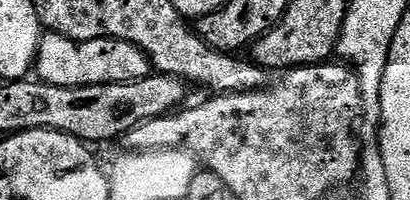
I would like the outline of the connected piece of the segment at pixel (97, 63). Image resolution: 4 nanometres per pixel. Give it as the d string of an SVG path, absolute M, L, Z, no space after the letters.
M47 31L40 34L33 71L41 83L58 87L84 87L106 83L132 83L152 74L153 68L147 54L129 41L98 39L78 43L69 37Z

